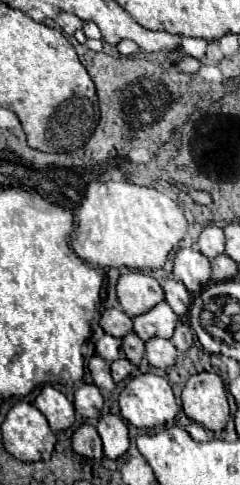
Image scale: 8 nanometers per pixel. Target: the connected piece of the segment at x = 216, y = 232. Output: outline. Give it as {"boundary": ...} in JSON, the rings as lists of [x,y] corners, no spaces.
{"boundary":[[[206,226],[202,230],[202,234],[200,234],[198,244],[200,244],[200,252],[204,256],[208,256],[210,260],[216,258],[218,254],[224,252],[224,232],[222,232],[222,228],[218,228],[218,226]]]}

